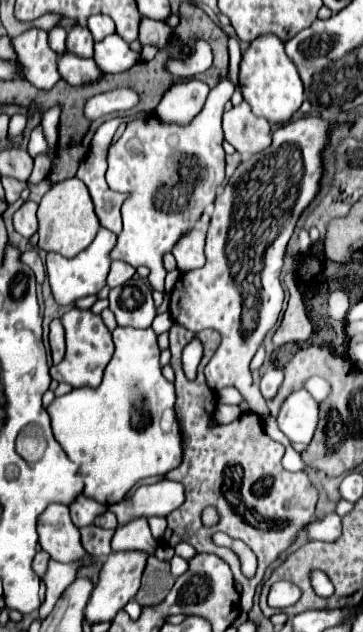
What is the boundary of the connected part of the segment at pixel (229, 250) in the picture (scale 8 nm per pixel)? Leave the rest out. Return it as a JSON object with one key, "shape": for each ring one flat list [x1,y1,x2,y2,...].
{"shape":[[306,116,280,126,264,152,244,158,232,178,228,178,224,192,214,200,204,268,180,272,170,296,170,316,176,324,192,332,214,328,222,336,222,344,204,368,208,388,214,392,226,386,238,388,252,412,262,420,270,414,264,396,252,382,248,366,282,310,284,290,280,284,280,270,286,244,302,210,320,188,320,150,324,150,326,142,328,120]]}

